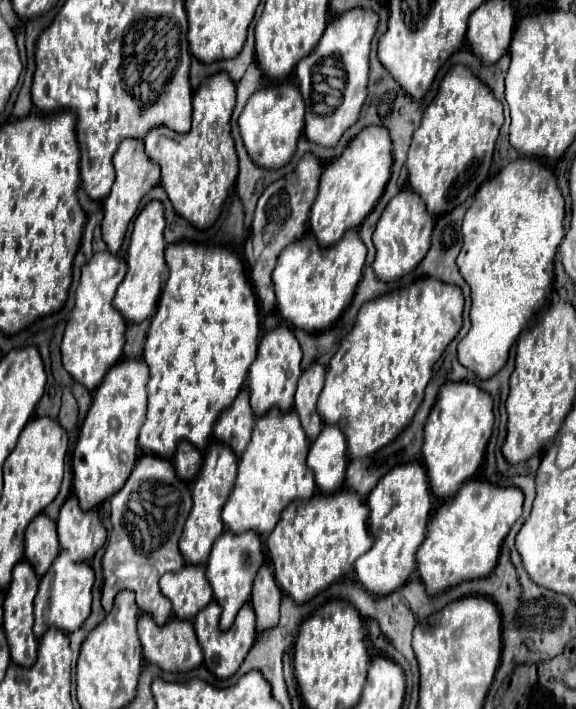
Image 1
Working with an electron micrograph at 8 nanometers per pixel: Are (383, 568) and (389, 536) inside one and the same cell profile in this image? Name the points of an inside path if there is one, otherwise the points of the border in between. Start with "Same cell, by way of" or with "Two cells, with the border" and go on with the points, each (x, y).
Same cell, by way of (375, 563)

